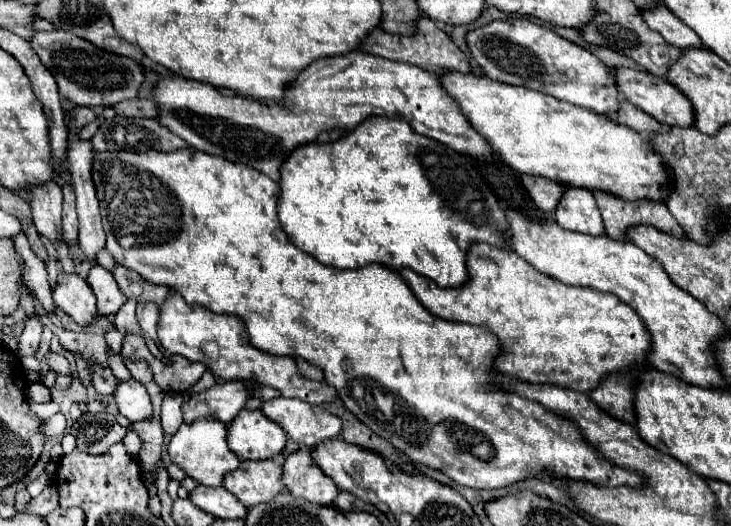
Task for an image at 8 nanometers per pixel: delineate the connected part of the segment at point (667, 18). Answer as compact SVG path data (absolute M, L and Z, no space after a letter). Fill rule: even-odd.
M665 4L643 12L643 16L649 28L657 30L665 38L665 42L677 48L707 48L701 38L687 24L683 24Z

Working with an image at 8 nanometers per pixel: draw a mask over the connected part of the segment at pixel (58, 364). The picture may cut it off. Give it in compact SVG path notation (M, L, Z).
M49 354L47 362L49 362L51 370L55 370L59 374L71 374L71 366L69 366L69 362L67 362L65 356L61 356L61 354Z

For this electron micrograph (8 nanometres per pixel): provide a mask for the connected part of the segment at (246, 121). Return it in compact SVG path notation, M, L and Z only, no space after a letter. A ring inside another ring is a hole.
M365 52L323 58L307 66L297 76L297 82L287 88L287 94L293 94L293 108L271 100L265 106L243 96L223 96L209 84L181 76L163 78L153 90L153 98L161 106L157 120L187 140L189 146L255 168L275 182L279 182L279 170L287 156L299 146L315 142L321 130L341 128L351 132L371 116L403 118L417 134L481 162L491 162L495 156L489 142L475 132L459 102L443 90L439 76L407 62L393 62Z

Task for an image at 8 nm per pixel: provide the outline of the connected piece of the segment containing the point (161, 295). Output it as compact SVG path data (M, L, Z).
M115 264L113 276L115 276L119 288L123 288L123 294L125 294L127 298L137 300L137 302L143 300L143 302L161 304L161 302L165 300L165 296L169 294L169 288L165 288L165 286L157 288L157 284L145 282L137 272L127 270L127 268L121 266L121 264Z

